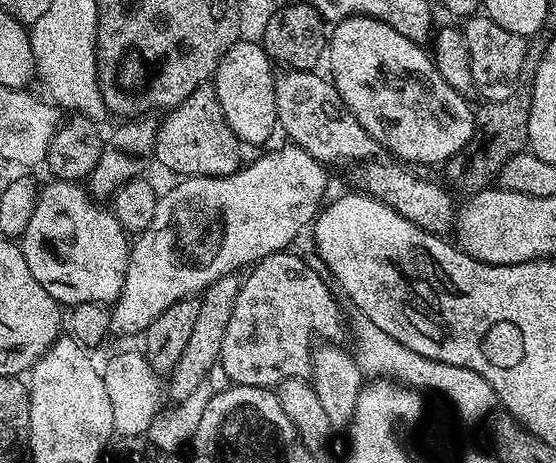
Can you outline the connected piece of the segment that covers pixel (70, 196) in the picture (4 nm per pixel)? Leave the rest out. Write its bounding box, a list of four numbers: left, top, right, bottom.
[19,179,131,308]

